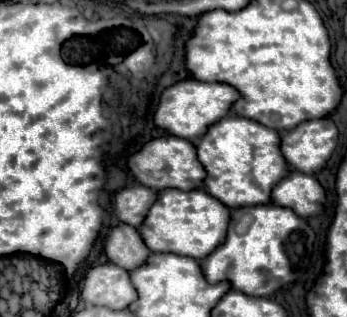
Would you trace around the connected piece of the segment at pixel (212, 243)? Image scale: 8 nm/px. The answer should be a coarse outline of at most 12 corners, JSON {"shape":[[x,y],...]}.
{"shape":[[165,189],[139,233],[151,251],[205,259],[229,207],[205,189]]}

